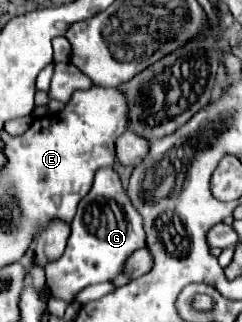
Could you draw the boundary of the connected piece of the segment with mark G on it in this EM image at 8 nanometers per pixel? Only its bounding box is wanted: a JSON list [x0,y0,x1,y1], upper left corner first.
[45,168,145,302]

